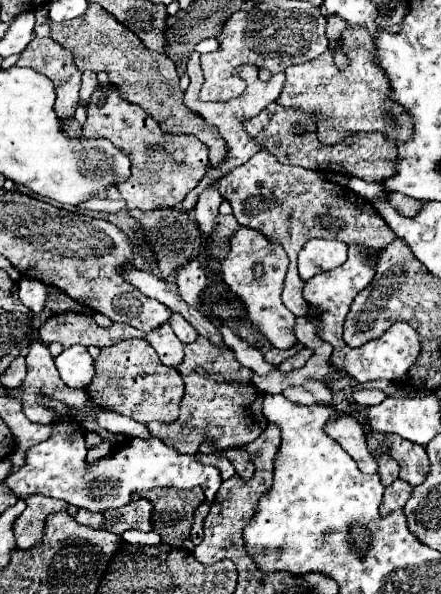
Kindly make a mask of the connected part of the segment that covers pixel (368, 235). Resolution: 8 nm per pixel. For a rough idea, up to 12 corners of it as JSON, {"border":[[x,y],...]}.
{"border":[[268,151],[222,177],[242,227],[290,263],[314,237],[380,251],[370,201]]}

